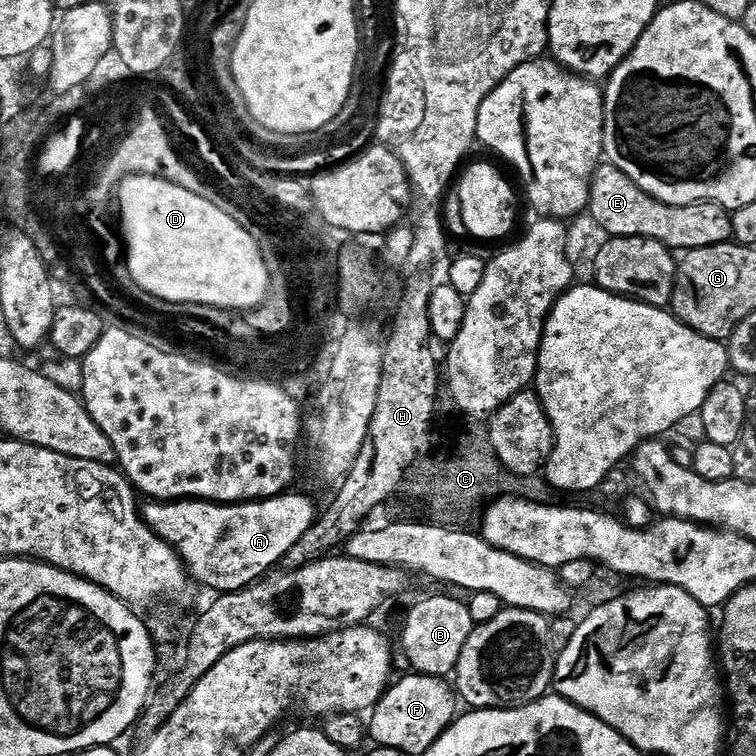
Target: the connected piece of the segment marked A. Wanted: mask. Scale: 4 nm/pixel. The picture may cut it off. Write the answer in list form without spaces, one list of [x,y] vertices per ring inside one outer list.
[[[289,490],[282,496],[272,496],[269,500],[246,500],[243,504],[216,504],[213,500],[157,500],[155,498],[149,499],[147,503],[148,505],[143,505],[142,515],[144,521],[148,524],[148,528],[154,530],[154,534],[158,538],[165,540],[178,553],[181,560],[184,561],[184,567],[188,569],[189,577],[195,583],[197,580],[198,583],[205,584],[208,588],[213,588],[213,593],[216,594],[240,592],[248,585],[255,584],[265,574],[271,573],[281,563],[283,557],[289,554],[290,550],[297,545],[298,540],[316,524],[318,517],[315,502],[308,496],[299,496],[296,490]]]

